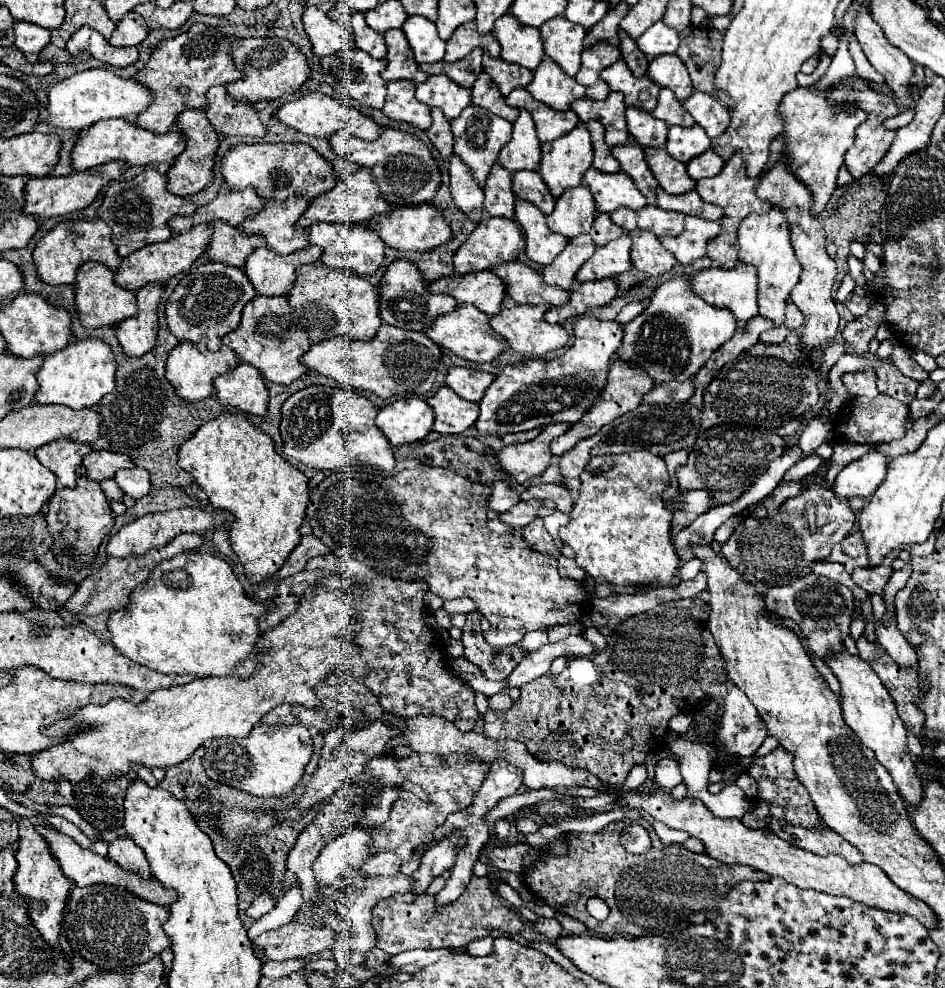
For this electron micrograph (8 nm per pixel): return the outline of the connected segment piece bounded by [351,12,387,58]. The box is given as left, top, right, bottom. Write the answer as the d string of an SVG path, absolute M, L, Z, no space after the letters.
M355 12L351 16L351 32L353 32L353 38L355 38L359 50L365 50L369 56L375 56L375 58L385 58L387 56L385 38L379 36L379 32L375 32L367 26L365 14Z

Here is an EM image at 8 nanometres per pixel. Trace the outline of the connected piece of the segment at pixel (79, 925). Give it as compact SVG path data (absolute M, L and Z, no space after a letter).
M93 884L87 888L71 888L63 928L71 948L83 960L101 970L113 970L125 964L143 964L169 948L169 938L163 932L167 918L169 910L165 906L141 900L133 892L113 884Z

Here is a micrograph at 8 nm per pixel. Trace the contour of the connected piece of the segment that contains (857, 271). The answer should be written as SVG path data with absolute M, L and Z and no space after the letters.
M853 254L849 256L849 274L855 278L855 282L857 282L857 286L859 288L863 288L865 286L865 276L863 276L863 262L859 260L859 258L855 258Z

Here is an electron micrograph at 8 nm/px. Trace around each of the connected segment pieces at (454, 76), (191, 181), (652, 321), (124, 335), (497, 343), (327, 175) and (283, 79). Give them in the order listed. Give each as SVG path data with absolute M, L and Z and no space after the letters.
M475 48L471 54L467 54L465 58L461 58L459 62L435 62L435 64L421 64L419 70L427 72L427 74L445 74L451 80L455 80L455 84L463 86L463 88L471 88L471 84L477 80L479 72L481 72L481 48Z
M185 110L183 114L177 116L173 130L181 132L187 138L187 146L165 174L167 176L167 190L175 196L185 198L185 196L197 194L199 190L203 190L211 184L211 180L213 180L213 156L217 152L219 134L215 134L215 130L211 128L203 110Z
M679 276L663 282L649 306L635 320L623 326L623 344L617 356L623 362L639 364L655 384L669 380L685 382L711 358L711 354L731 340L735 332L735 316L725 308L713 308L691 292L691 276Z
M161 284L143 286L137 296L137 316L127 318L115 326L115 336L123 348L123 352L131 358L139 358L147 354L157 340L157 306L161 298Z
M461 304L453 312L447 312L447 316L439 316L439 320L435 320L435 324L425 330L425 334L441 348L447 348L453 354L473 362L491 362L507 348L507 342L499 338L495 330L491 330L489 316L471 304Z
M237 144L223 156L221 174L229 190L251 186L263 200L287 200L289 196L309 200L329 192L337 182L331 164L307 144Z
M237 38L231 42L231 58L245 78L227 84L227 94L239 102L255 104L261 100L275 100L283 94L293 94L309 78L309 64L305 56L289 40L283 38Z

